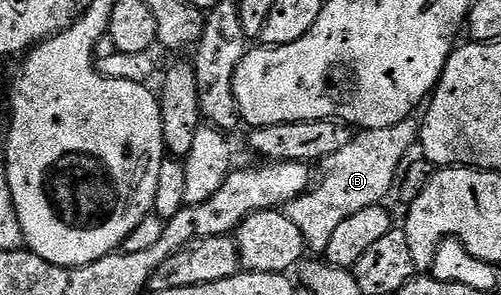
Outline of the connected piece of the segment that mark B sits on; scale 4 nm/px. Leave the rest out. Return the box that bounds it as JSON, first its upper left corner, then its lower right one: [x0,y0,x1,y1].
[284,117,420,252]

